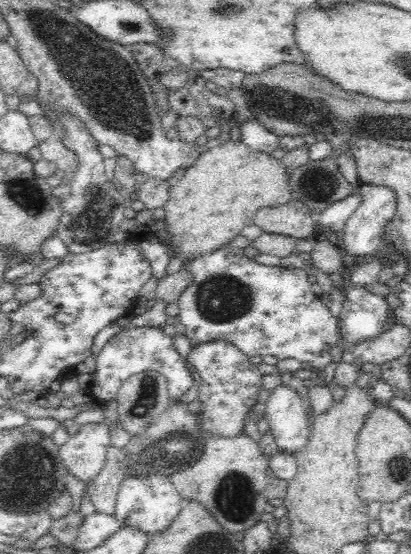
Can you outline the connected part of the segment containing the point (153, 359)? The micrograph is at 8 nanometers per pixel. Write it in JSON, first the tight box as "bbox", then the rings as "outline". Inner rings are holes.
{"bbox":[88,327,197,405],"outline":[[[124,327],[101,348],[96,357],[95,371],[91,374],[88,394],[91,401],[106,405],[115,400],[119,387],[134,374],[154,370],[166,378],[166,390],[172,400],[178,400],[190,388],[196,387],[197,376],[187,362],[187,358],[178,353],[173,345],[173,338],[163,332],[162,327]]]}

